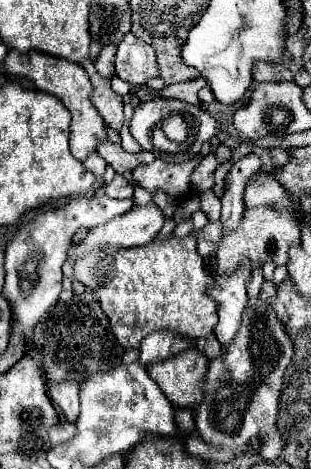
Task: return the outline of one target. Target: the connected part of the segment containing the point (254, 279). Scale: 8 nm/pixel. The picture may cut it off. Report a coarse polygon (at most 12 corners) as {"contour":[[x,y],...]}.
{"contour":[[262,267],[252,269],[248,295],[258,295],[262,287]]}

